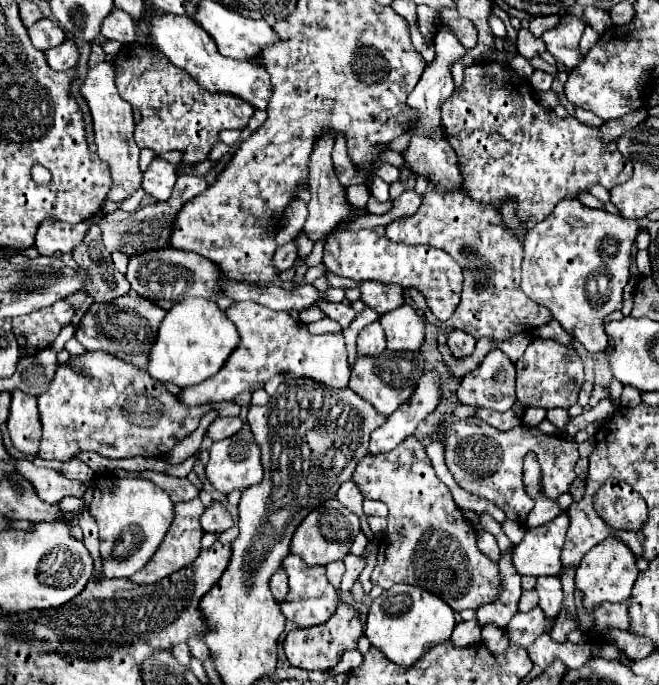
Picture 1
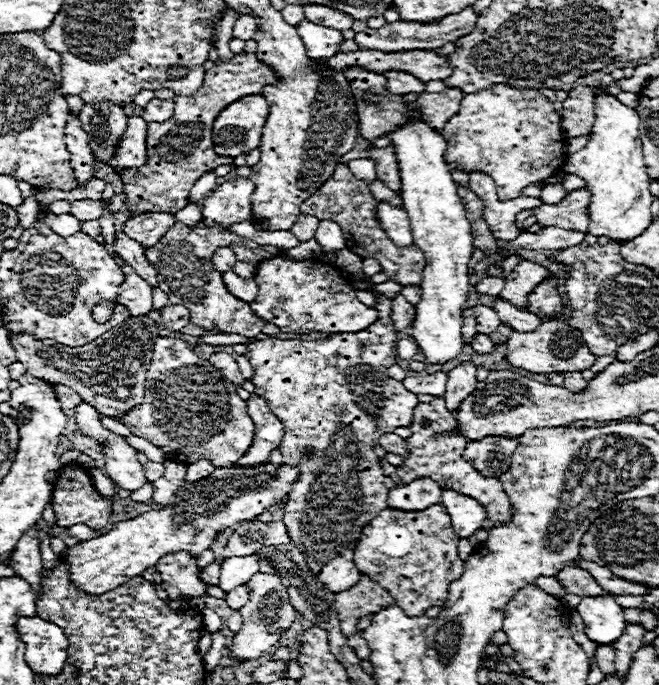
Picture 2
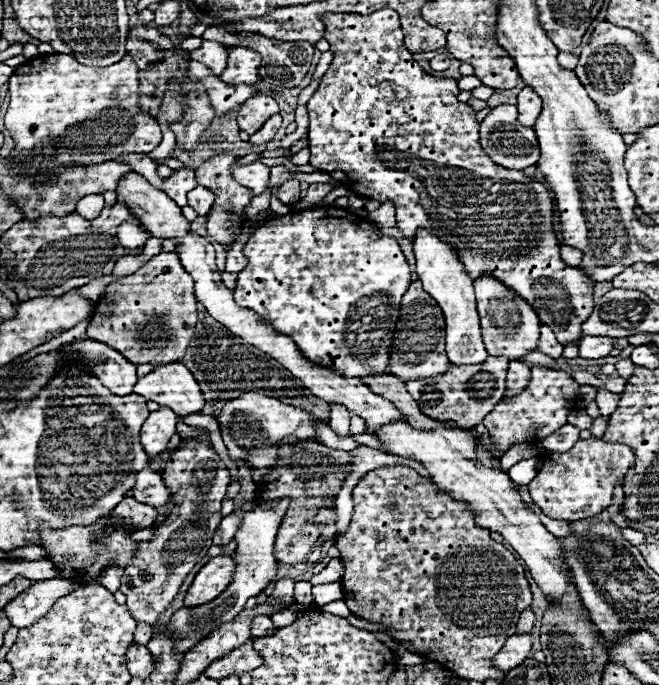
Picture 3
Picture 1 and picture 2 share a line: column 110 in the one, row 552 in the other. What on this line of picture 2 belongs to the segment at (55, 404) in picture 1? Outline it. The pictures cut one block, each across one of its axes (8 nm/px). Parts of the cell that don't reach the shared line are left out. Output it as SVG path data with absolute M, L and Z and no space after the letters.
M440 504L426 508L424 512L386 508L364 528L354 550L356 566L362 574L386 588L396 606L408 616L422 616L432 606L444 606L450 582L458 580L464 572L464 562L458 556L458 540L450 516Z

